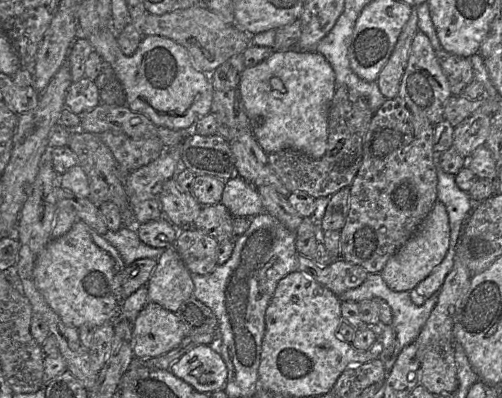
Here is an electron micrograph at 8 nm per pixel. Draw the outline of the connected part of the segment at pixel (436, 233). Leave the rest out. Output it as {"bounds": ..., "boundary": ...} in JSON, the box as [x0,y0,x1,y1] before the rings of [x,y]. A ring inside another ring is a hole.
{"bounds":[380,200,449,292],"boundary":[[[437,200],[415,234],[387,261],[380,274],[391,290],[410,292],[443,261],[449,242],[448,213],[444,204]]]}

